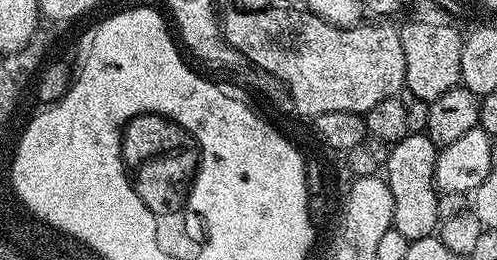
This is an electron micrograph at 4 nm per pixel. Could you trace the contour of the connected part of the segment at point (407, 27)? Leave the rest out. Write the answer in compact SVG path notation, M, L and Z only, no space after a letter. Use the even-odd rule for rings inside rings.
M407 22L398 27L401 52L405 52L405 86L422 102L437 100L460 85L464 35L443 22Z

